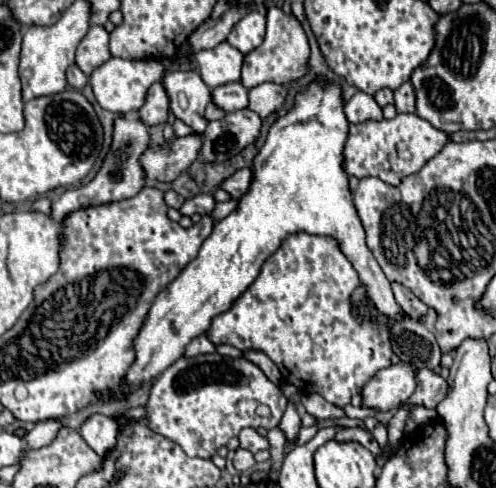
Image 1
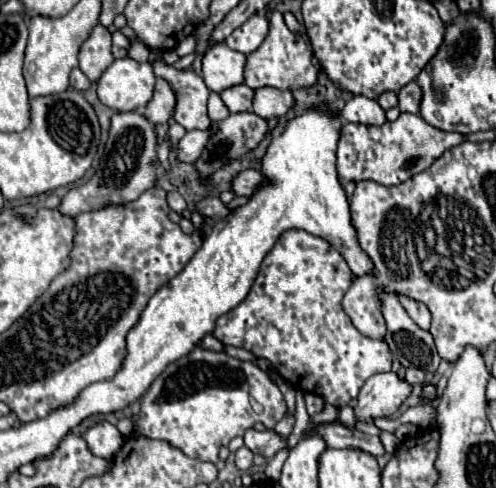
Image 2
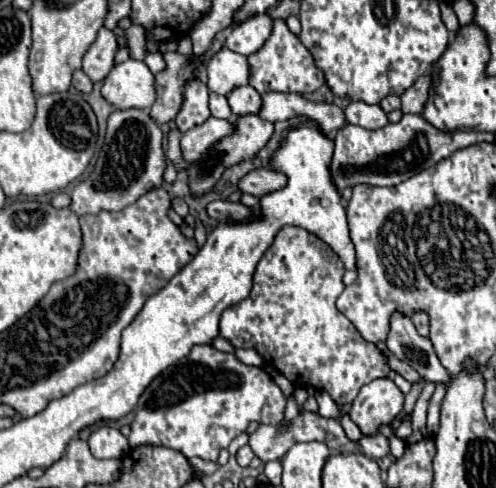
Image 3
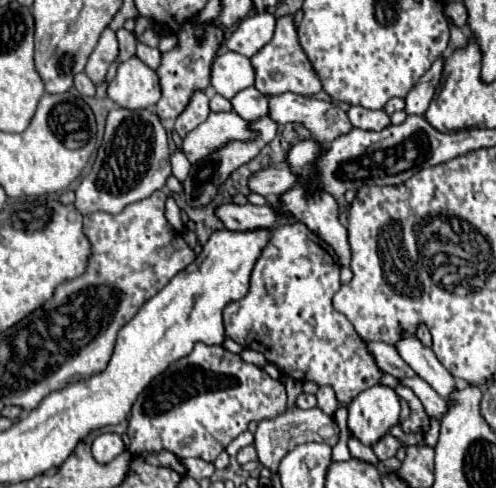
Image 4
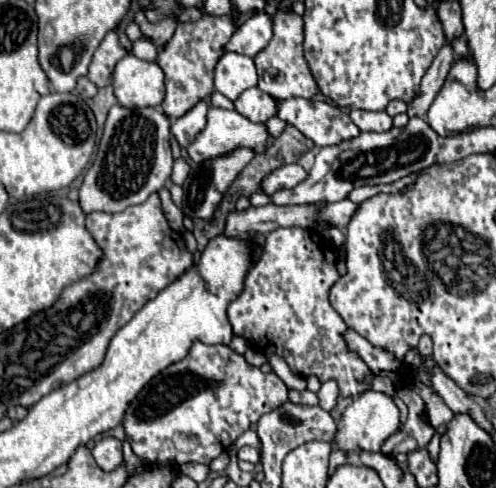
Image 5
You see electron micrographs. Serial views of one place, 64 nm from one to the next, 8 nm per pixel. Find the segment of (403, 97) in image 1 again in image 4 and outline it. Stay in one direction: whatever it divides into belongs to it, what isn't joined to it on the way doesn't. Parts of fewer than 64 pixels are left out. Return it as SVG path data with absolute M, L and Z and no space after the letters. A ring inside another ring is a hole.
M438 58L432 68L420 78L420 82L412 88L412 92L404 98L406 102L406 108L404 112L406 114L418 114L422 116L426 110L428 110L428 104L432 102L434 98L434 92L440 84L440 78L442 78L442 70L444 70L444 58Z

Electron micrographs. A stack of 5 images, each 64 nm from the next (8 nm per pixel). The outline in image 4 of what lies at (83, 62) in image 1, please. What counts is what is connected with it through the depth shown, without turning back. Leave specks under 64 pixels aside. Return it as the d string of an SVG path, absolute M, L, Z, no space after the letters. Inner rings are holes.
M106 28L100 36L98 46L94 48L94 52L90 54L90 60L86 64L86 76L98 86L106 80L106 72L110 68L110 64L114 64L118 58L118 40L116 40L116 32Z

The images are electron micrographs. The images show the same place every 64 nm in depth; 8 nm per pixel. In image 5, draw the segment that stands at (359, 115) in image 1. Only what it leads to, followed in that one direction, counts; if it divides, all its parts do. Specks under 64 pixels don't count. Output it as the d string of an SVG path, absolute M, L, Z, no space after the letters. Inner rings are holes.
M352 110L350 118L362 132L388 132L392 128L392 118L386 112Z

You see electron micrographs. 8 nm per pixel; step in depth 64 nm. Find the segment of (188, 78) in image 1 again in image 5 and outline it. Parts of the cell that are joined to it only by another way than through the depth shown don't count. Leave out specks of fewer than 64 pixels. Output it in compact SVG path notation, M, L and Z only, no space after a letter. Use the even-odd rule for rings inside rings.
M140 38L140 40L136 40L132 44L132 54L142 58L142 60L156 60L158 50L156 50L156 46L152 42L148 42L146 38ZM198 102L190 112L180 116L172 124L172 134L182 148L188 148L188 144L192 144L192 140L196 140L196 132L200 132L200 128L204 128L206 110L208 110L206 102Z

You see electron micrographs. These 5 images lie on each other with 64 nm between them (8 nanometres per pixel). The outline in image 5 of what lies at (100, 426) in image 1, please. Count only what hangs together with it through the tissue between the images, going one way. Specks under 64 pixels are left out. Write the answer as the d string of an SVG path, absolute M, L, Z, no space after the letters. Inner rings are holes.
M104 438L100 440L94 450L92 456L96 460L96 464L104 470L104 472L112 472L116 470L124 460L122 460L122 444L116 438Z

